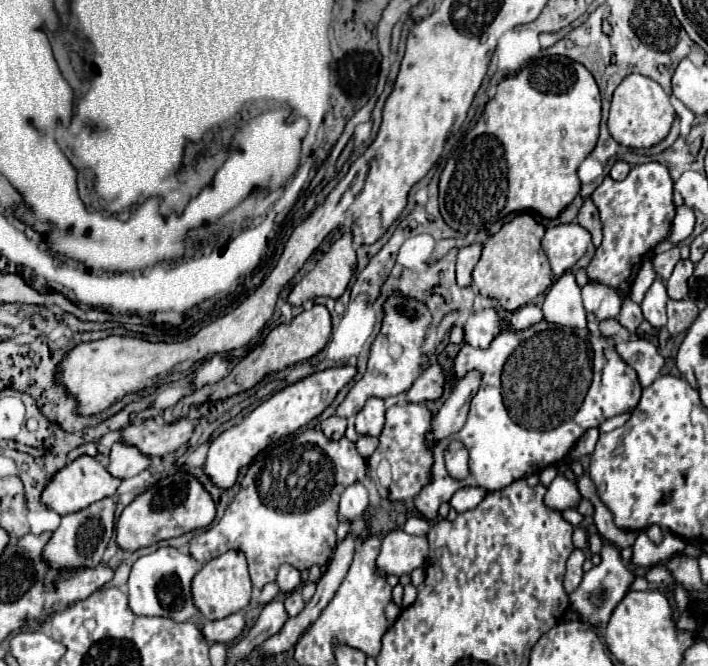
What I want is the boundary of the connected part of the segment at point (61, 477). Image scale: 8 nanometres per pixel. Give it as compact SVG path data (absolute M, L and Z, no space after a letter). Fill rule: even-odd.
M82 454L76 460L72 460L70 464L66 464L62 470L56 470L52 474L52 478L48 480L48 484L44 486L44 490L40 494L40 502L44 506L48 506L50 510L58 512L60 516L64 516L64 514L78 512L106 496L112 496L116 492L118 484L120 484L120 480L112 478L112 474L96 458Z

